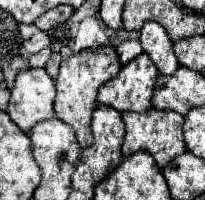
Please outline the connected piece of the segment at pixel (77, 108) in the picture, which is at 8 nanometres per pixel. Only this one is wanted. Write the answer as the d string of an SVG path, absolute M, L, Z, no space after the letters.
M102 46L98 50L82 50L82 52L70 56L68 60L62 60L60 72L58 72L58 78L56 78L58 94L56 94L54 110L56 110L56 118L60 118L62 122L66 122L74 128L80 148L88 148L92 144L90 120L92 120L94 108L98 106L98 102L96 102L98 88L102 84L106 84L108 80L116 78L120 68L122 68L122 64L118 60L118 54L116 54L114 46Z

